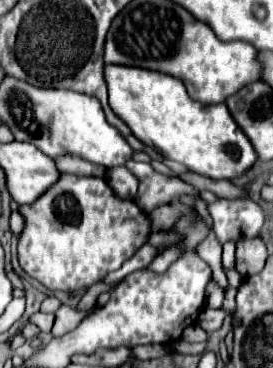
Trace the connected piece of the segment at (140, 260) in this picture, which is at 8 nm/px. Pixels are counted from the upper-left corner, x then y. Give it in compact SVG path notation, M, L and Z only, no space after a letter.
M145 244L131 260L127 260L119 270L111 272L103 282L107 282L107 284L111 284L111 282L121 282L121 280L123 280L125 276L129 276L131 272L137 272L137 270L147 268L147 266L153 262L155 256L157 256L157 248L151 246L151 244Z

